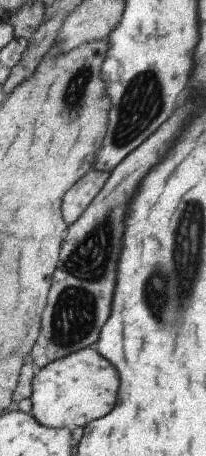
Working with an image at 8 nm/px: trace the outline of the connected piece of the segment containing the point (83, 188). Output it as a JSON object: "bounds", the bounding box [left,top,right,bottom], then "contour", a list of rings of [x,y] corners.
{"bounds":[61,170,110,226],"contour":[[[91,170],[67,190],[63,204],[61,204],[61,212],[68,226],[85,212],[91,201],[105,186],[110,174],[109,171]]]}

